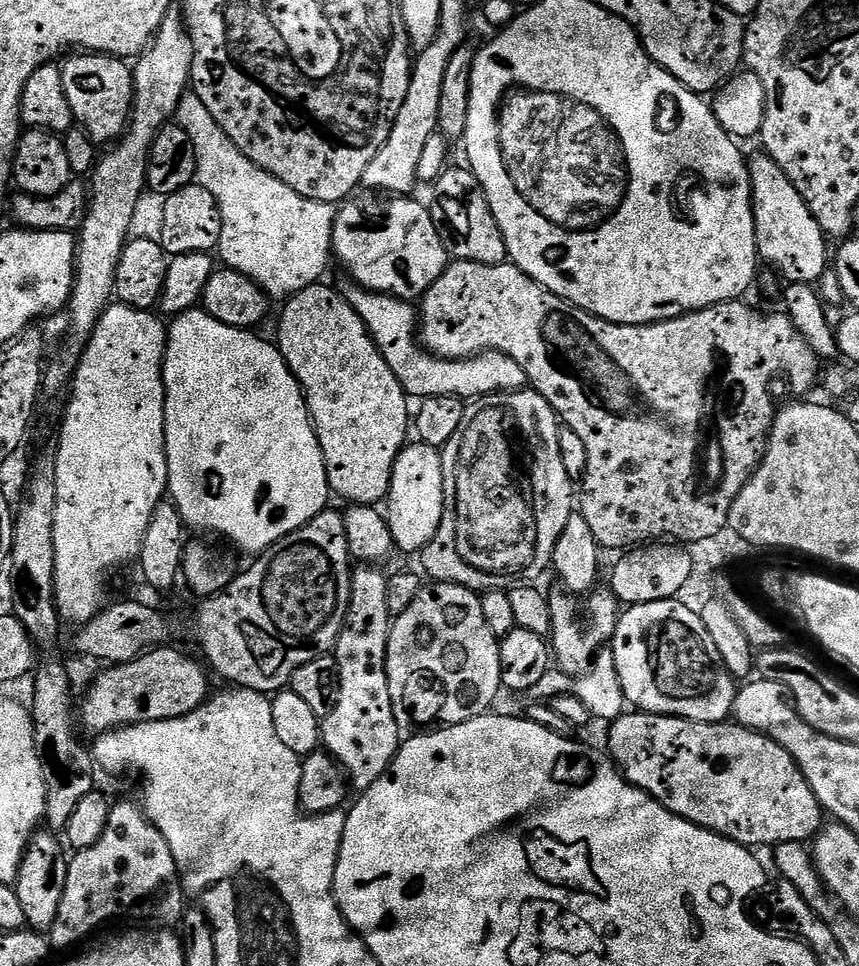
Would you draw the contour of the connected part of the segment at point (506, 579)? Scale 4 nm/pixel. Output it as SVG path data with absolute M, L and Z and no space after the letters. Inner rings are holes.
M534 390L493 392L491 396L481 396L465 407L462 426L458 426L454 438L450 438L450 442L444 444L440 453L444 463L444 513L438 532L418 556L421 566L424 567L425 577L432 576L428 578L445 584L460 584L463 588L471 588L473 592L480 594L485 590L507 589L519 580L536 582L544 571L549 571L556 539L566 528L566 522L574 515L574 492L572 496L574 481L566 474L566 466L562 466L562 450L558 450L558 434L561 427L561 421L550 406L550 402L546 402L546 398L542 398L542 394ZM475 464L500 464L500 472L496 468L472 468Z

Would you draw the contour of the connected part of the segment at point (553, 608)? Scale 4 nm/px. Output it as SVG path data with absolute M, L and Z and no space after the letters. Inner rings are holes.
M597 586L590 592L573 594L560 590L557 596L548 596L550 606L550 652L554 664L568 676L580 676L593 667L601 648L607 645L616 629L619 620L620 606L618 600L609 589Z

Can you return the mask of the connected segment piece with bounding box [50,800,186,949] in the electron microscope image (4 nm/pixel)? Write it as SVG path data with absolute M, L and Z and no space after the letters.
M128 800L121 804L116 802L112 804L102 838L98 838L94 846L79 849L68 861L66 886L62 890L58 918L54 918L54 926L50 929L50 944L53 949L72 948L115 916L129 916L132 920L157 920L160 926L176 926L184 917L185 907L186 893L182 887L182 877L176 870L170 846L166 846L166 838L162 838L155 824L149 822L139 803L131 804Z

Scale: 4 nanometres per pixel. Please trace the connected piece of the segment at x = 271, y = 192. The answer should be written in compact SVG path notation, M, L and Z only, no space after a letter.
M189 90L184 93L182 102L178 102L178 110L174 117L175 123L190 134L190 142L194 142L194 154L196 155L196 180L220 204L220 217L222 218L222 234L220 235L220 246L218 256L221 256L223 267L232 268L240 272L246 278L250 278L259 288L264 289L269 297L277 296L280 302L287 301L288 297L298 294L304 288L317 283L320 276L328 268L328 259L333 259L332 231L338 211L337 205L318 202L310 198L302 198L286 186L278 178L274 178L266 170L262 170L214 122L214 114L206 110L202 98Z

